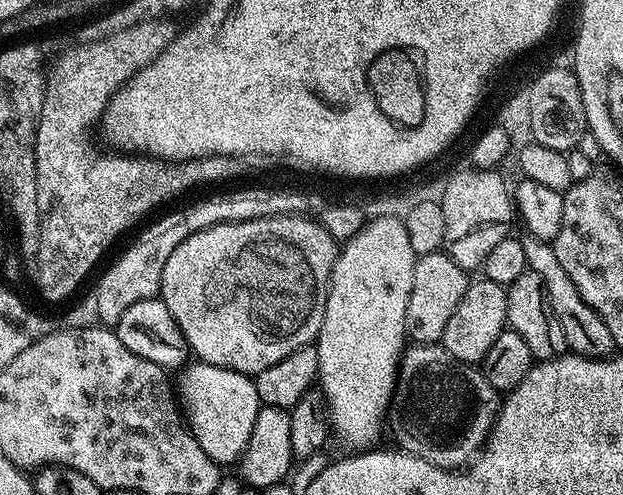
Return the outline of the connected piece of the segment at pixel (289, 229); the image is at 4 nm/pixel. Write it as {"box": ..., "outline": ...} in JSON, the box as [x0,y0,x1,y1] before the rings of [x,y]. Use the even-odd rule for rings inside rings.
{"box":[159,214,338,377],"outline":[[[304,214],[284,216],[268,216],[257,220],[238,220],[235,222],[215,224],[200,232],[192,233],[182,241],[174,254],[166,262],[162,270],[162,286],[159,299],[166,302],[166,310],[174,314],[174,322],[182,330],[186,338],[191,355],[197,361],[232,368],[235,372],[245,372],[247,376],[255,377],[257,372],[266,370],[266,366],[274,366],[274,362],[282,362],[286,354],[294,354],[302,346],[313,343],[322,330],[322,322],[326,314],[326,298],[328,297],[328,284],[332,280],[332,267],[338,255],[338,242],[325,230],[323,223],[307,220]]]}

